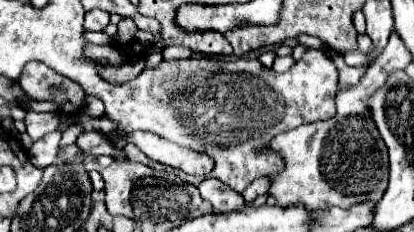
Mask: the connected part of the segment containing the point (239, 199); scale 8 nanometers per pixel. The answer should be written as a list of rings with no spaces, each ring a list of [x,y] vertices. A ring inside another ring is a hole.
[[[206,179],[198,185],[202,199],[210,201],[216,213],[228,213],[228,211],[238,211],[242,205],[246,205],[244,197],[236,191],[230,191],[230,187],[224,187],[222,181],[218,179]]]

